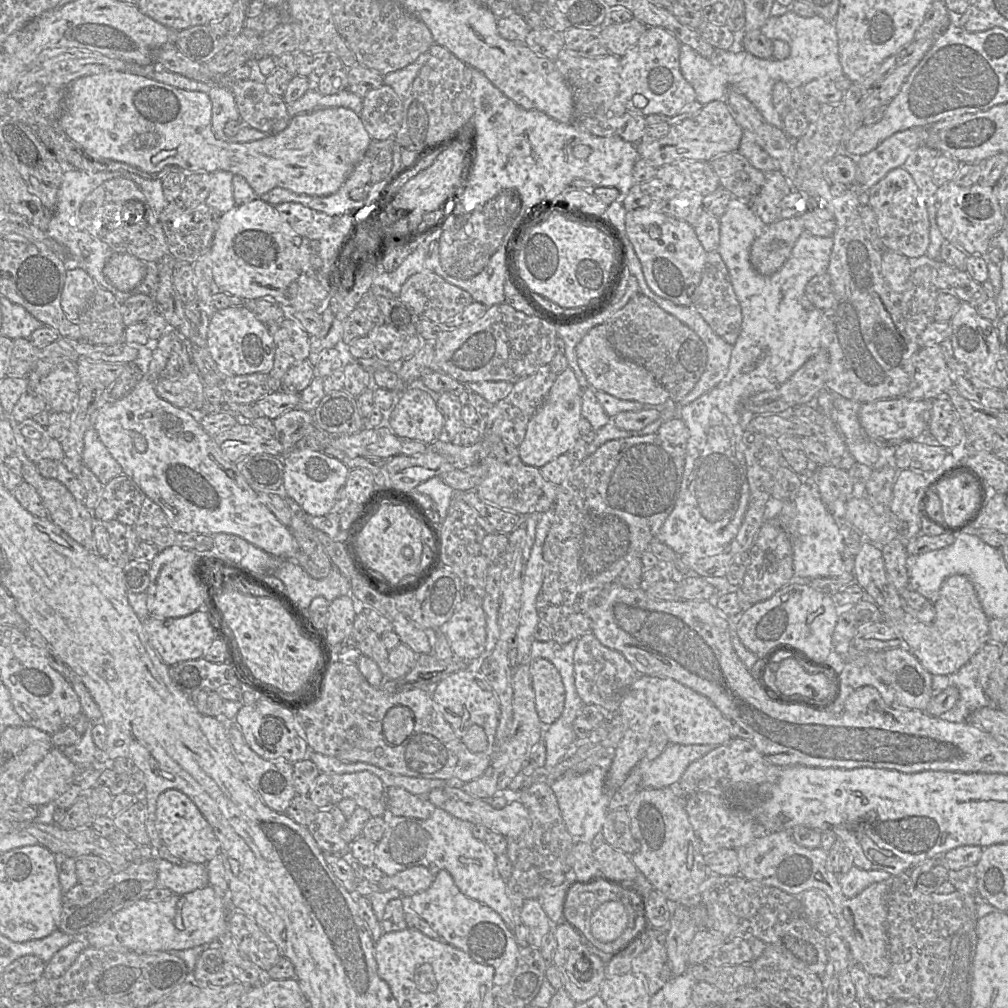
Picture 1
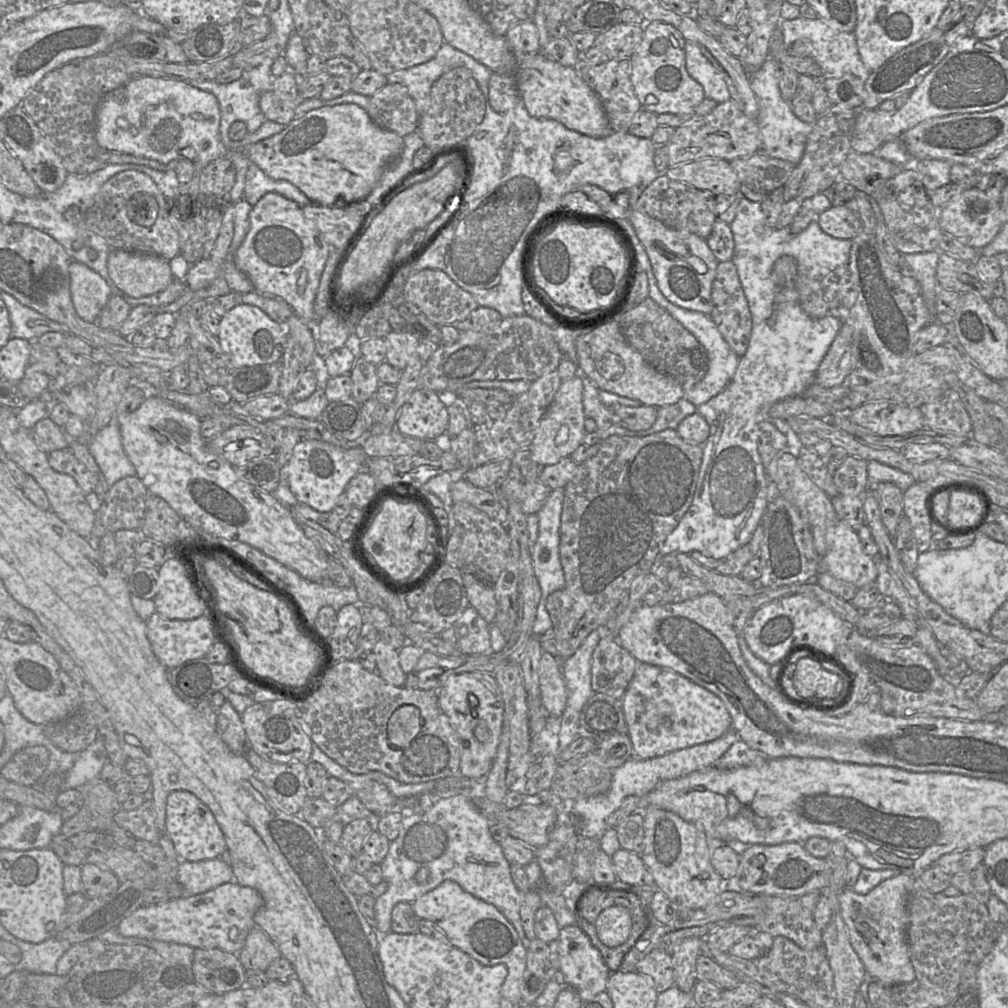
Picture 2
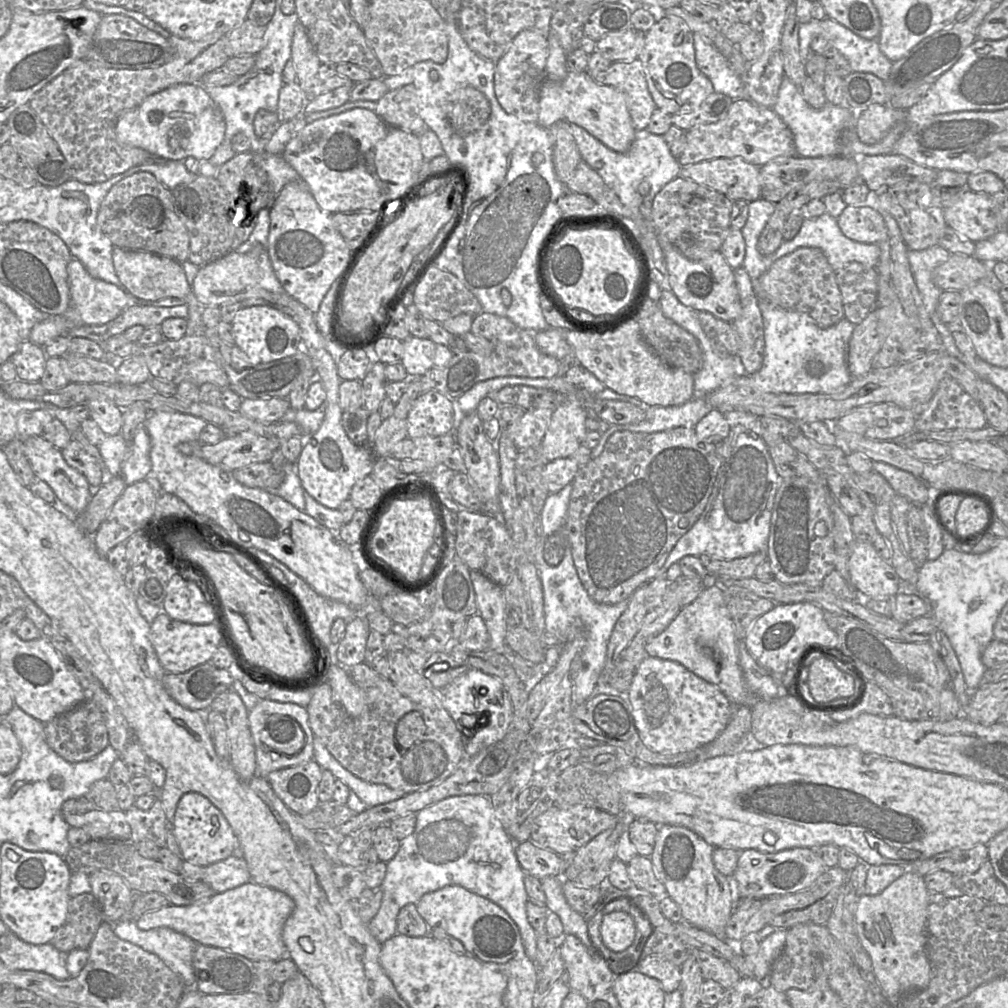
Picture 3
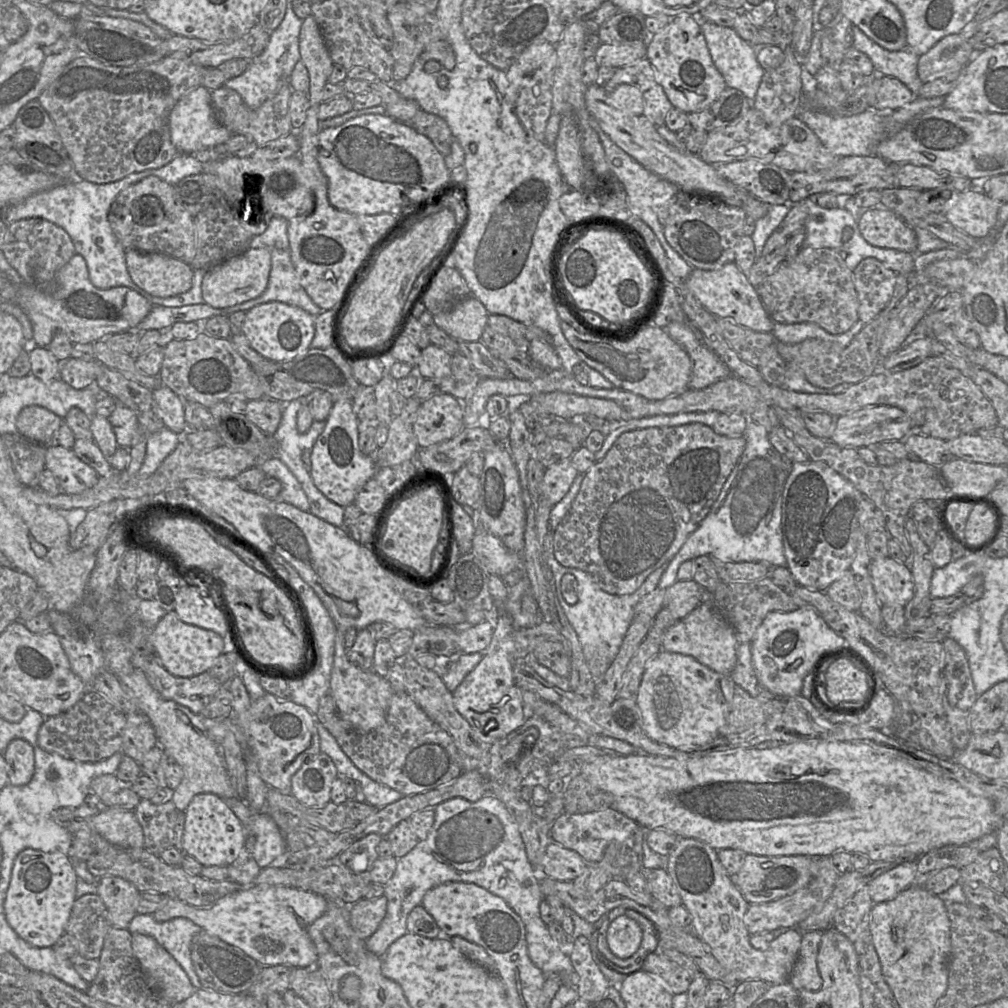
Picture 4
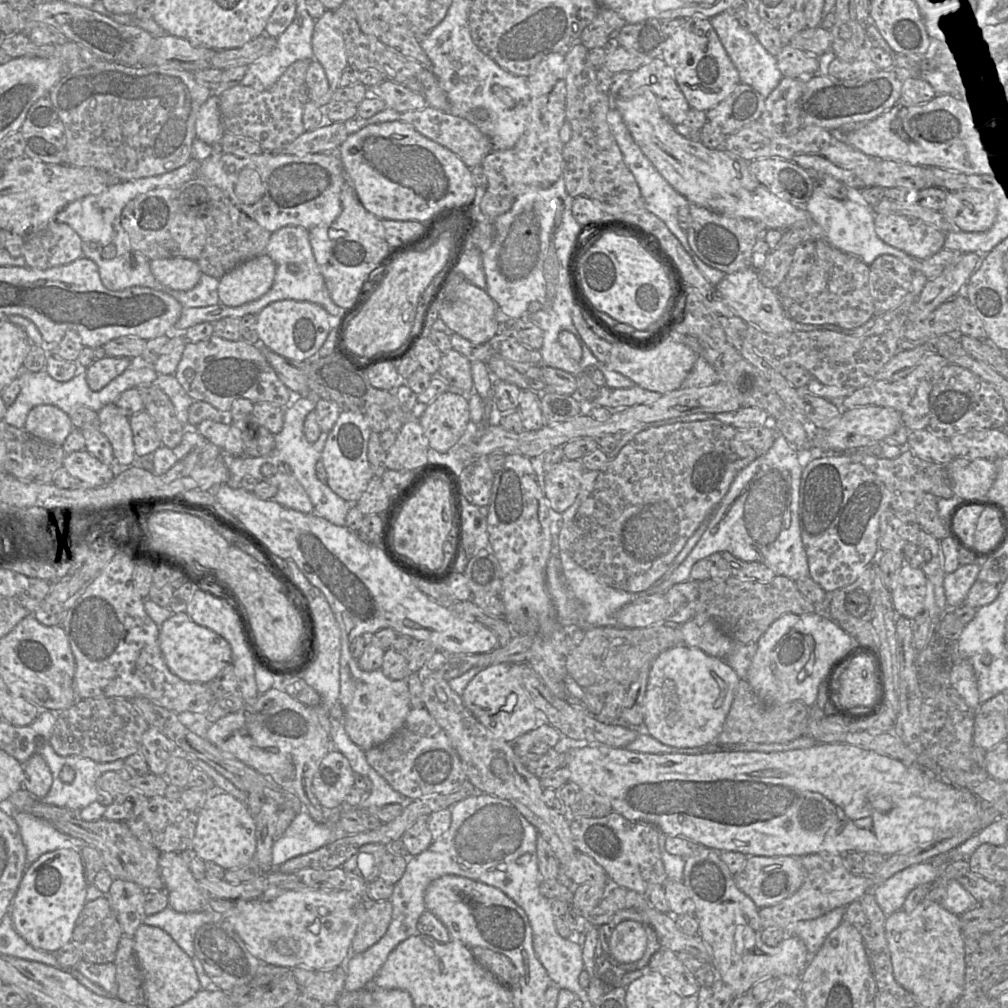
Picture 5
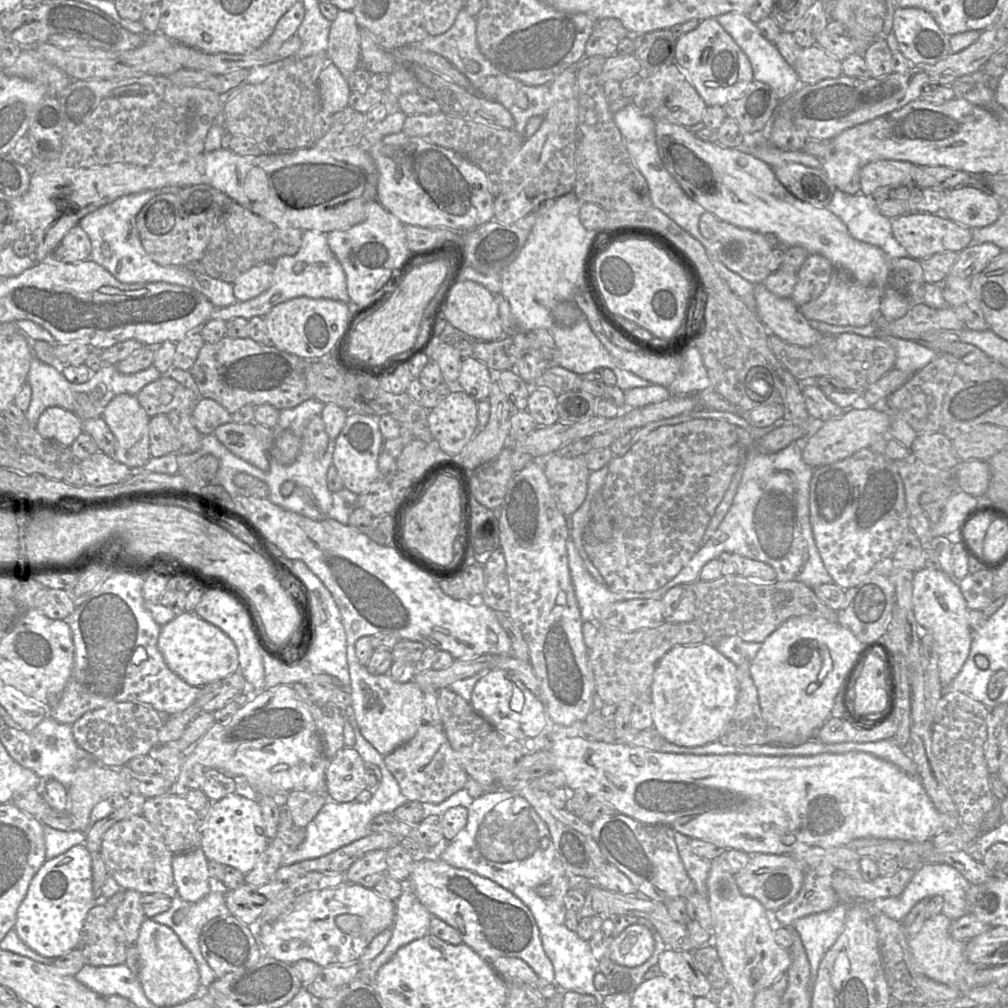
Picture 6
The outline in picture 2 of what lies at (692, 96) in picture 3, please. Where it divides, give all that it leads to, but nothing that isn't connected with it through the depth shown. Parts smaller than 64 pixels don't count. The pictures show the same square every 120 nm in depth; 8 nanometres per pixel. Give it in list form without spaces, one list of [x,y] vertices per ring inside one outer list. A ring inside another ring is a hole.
[[[651,21],[645,23],[641,42],[630,57],[631,82],[645,111],[660,114],[686,114],[704,99],[704,89],[686,69],[686,40],[672,25]]]

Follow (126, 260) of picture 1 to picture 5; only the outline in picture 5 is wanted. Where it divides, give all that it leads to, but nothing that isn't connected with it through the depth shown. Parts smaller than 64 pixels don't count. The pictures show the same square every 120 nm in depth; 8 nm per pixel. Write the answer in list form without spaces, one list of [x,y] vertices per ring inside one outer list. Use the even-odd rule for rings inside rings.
[[[183,257],[150,260],[150,269],[161,284],[179,291],[192,289],[202,274],[196,261]]]

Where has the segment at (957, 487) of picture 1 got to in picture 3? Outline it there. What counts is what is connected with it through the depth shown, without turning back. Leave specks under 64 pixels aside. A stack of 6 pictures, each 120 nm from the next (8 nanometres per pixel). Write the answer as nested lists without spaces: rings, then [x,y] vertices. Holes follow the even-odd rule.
[[[973,498],[961,500],[956,513],[956,527],[962,537],[979,535],[987,528],[987,525],[987,510],[982,502]]]

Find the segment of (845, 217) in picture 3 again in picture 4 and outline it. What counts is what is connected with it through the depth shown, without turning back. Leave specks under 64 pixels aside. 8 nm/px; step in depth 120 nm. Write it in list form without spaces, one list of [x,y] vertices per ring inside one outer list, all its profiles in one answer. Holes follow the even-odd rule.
[[[885,207],[865,209],[857,219],[863,238],[872,246],[916,253],[915,230]]]

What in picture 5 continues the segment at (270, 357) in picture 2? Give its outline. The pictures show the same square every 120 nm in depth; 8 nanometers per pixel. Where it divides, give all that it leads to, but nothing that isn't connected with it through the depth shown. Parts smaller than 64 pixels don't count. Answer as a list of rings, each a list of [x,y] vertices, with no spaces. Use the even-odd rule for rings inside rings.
[[[280,300],[263,308],[256,317],[257,334],[267,348],[284,358],[304,361],[319,351],[330,330],[336,329],[339,316],[331,316],[315,303]]]

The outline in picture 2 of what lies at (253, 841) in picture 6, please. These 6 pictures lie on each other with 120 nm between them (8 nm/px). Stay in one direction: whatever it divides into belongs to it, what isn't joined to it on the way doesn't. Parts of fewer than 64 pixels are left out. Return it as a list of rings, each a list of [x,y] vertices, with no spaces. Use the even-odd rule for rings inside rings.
[[[175,790],[167,797],[165,830],[172,839],[180,860],[219,858],[227,850],[224,833],[214,814],[195,794],[187,790]]]

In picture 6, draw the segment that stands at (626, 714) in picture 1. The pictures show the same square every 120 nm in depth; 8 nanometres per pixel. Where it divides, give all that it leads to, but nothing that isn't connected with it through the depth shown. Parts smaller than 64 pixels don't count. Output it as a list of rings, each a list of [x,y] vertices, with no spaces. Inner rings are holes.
[[[701,642],[678,645],[659,661],[651,685],[653,727],[665,741],[695,747],[718,741],[727,728],[738,698],[738,666],[718,651],[715,644]]]

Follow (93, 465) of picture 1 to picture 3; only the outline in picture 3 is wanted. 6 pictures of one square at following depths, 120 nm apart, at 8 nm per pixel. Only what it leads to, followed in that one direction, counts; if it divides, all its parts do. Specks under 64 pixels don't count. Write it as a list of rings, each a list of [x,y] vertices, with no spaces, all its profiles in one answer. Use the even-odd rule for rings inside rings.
[[[144,427],[137,430],[131,443],[119,433],[105,436],[98,445],[108,475],[121,476],[127,486],[150,477],[150,448],[151,440]]]

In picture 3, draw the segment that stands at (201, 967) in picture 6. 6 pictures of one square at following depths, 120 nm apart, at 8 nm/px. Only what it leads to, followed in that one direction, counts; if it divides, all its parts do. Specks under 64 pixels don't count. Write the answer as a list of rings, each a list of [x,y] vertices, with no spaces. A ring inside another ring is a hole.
[[[124,918],[114,924],[113,932],[120,939],[158,956],[182,978],[186,990],[195,987],[192,960],[197,943],[193,939],[167,927],[141,930],[133,918]]]

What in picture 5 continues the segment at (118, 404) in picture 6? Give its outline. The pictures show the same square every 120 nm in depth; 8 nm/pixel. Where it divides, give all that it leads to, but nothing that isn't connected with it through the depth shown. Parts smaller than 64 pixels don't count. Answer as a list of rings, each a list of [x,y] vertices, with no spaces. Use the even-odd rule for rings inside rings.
[[[107,404],[98,411],[99,430],[112,445],[116,463],[130,465],[136,459],[133,434],[129,417],[114,404]]]

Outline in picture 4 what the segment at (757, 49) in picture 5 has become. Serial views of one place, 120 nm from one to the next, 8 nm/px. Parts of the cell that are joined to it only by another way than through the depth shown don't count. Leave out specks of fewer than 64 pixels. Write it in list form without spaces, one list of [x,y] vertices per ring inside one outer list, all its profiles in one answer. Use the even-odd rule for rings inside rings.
[[[704,20],[701,30],[712,61],[723,76],[726,86],[740,90],[753,100],[765,72],[765,69],[757,61],[756,47],[741,38],[732,27],[720,26]]]

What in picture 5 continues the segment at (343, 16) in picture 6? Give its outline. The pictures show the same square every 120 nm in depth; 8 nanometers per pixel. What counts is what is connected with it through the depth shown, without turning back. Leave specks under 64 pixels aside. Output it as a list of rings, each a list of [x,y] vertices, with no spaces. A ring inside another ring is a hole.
[[[334,11],[326,12],[315,22],[312,36],[313,60],[318,61],[325,70],[331,92],[339,87],[339,80],[344,69],[348,66],[345,43],[339,29],[339,19],[334,15]]]

